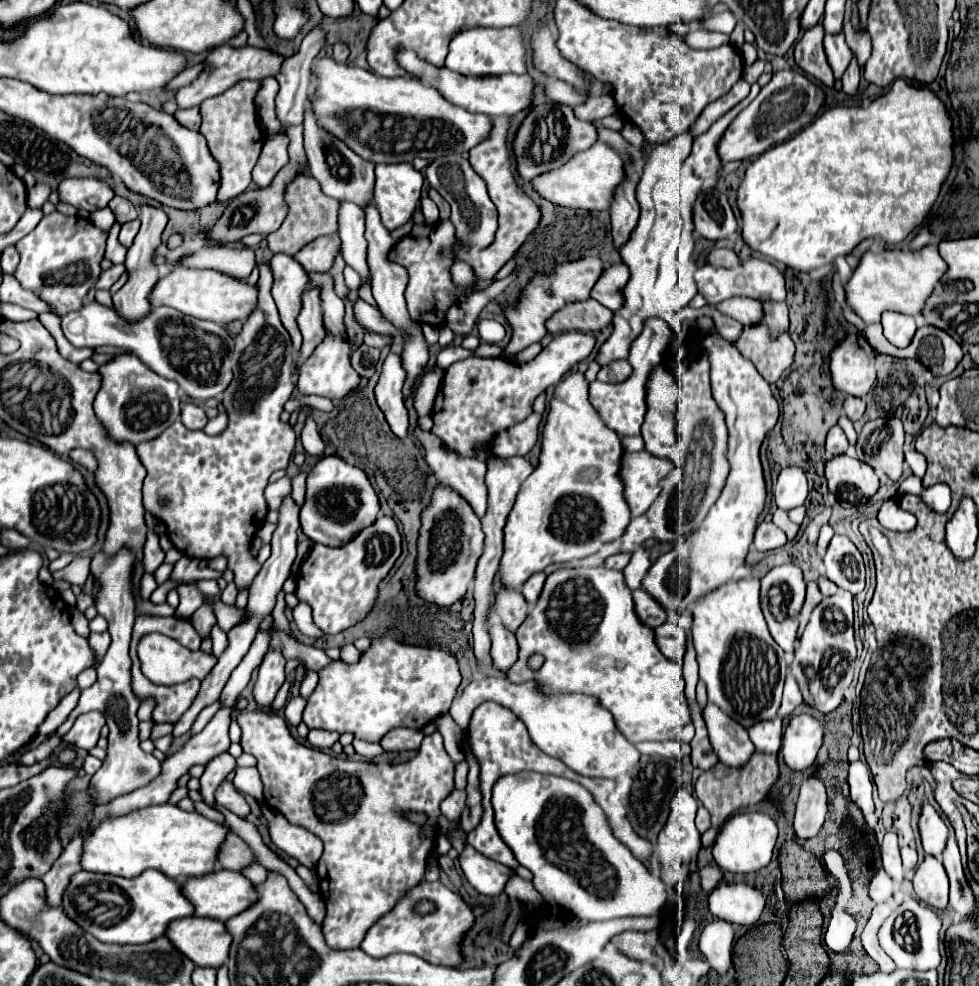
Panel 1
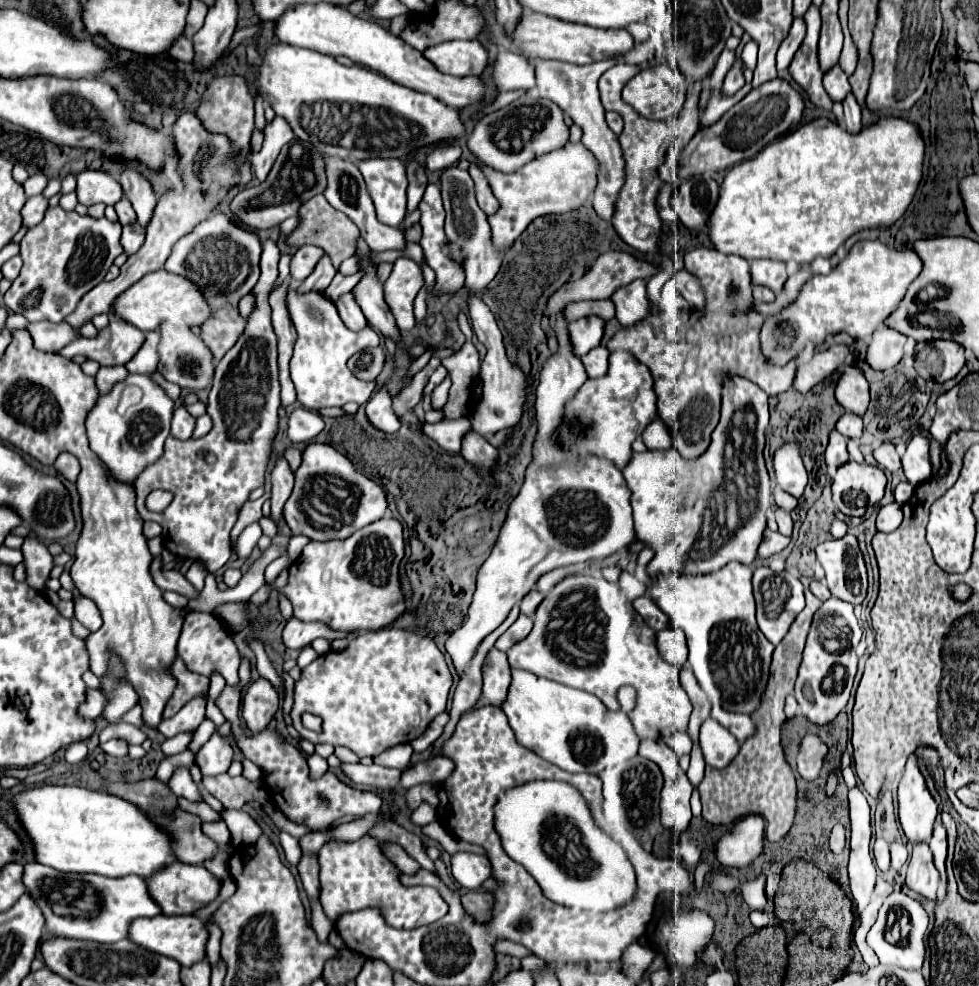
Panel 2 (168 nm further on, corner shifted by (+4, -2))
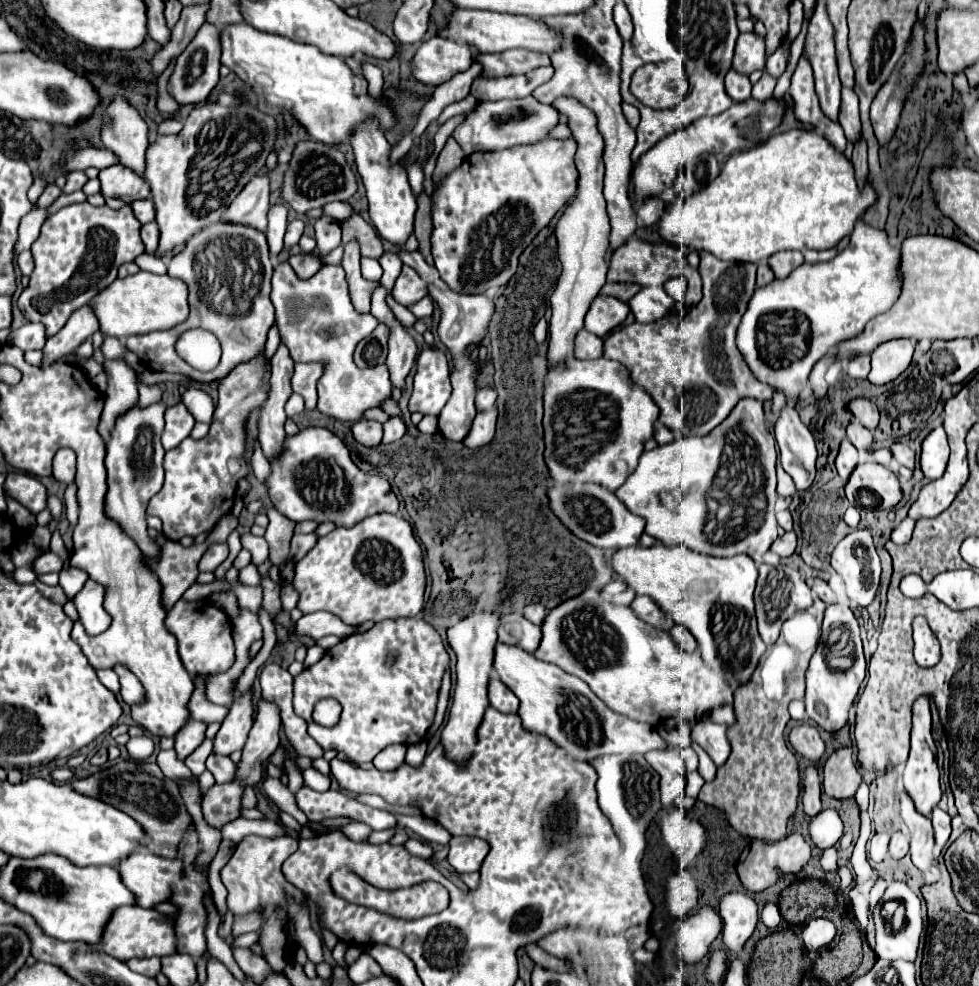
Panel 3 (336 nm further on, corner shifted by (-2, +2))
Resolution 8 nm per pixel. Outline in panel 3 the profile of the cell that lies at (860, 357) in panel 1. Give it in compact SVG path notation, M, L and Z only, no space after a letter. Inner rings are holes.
M857 398L849 404L853 416L867 428L867 430L875 430L879 426L879 410L871 400L865 398Z

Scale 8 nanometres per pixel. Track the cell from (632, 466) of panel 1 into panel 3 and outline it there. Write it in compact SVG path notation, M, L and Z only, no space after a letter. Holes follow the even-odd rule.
M745 398L735 406L729 418L721 422L709 436L703 438L679 436L669 444L657 446L651 452L643 452L635 472L623 482L623 486L615 490L615 496L627 506L627 510L631 510L637 516L643 516L647 522L645 532L663 542L665 546L685 544L687 548L701 554L705 552L709 556L747 554L757 564L761 564L763 554L777 538L777 520L773 510L777 500L775 476L769 476L761 470L759 456L751 456L747 440L737 440L735 436L727 438L727 434L735 430L747 434L753 440L753 446L759 452L761 460L763 458L767 460L767 456L777 456L775 438L769 434L765 426L763 404L759 400ZM675 488L683 490L681 504L677 504L675 508L667 508L661 502L657 502L657 494L661 490Z

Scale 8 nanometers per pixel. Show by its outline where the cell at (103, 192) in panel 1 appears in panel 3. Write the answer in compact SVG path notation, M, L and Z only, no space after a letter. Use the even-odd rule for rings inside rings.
M121 164L101 170L99 180L101 180L103 196L113 196L127 204L135 200L145 200L151 196L151 188L147 186L147 182L139 174L133 174L133 170Z

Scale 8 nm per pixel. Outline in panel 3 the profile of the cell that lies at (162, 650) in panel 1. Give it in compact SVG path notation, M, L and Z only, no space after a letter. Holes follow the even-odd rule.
M179 600L169 614L165 616L165 626L177 638L179 658L191 676L201 674L217 674L225 672L235 662L235 646L231 638L231 624L223 610L217 610L213 604L205 604L205 600Z

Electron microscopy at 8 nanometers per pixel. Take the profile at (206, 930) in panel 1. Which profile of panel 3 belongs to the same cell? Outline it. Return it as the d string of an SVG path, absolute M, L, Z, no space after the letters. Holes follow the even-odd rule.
M121 906L115 910L113 918L109 918L109 922L105 924L101 944L105 954L121 962L127 962L129 958L151 958L151 956L161 958L167 954L175 954L173 920L169 916L159 914L157 910L145 910L141 906Z

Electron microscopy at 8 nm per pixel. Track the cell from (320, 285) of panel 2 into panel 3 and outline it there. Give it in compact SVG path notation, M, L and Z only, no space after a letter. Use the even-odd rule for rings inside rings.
M321 216L313 228L315 228L317 248L321 250L321 254L327 254L341 244L341 226L337 220L329 216Z

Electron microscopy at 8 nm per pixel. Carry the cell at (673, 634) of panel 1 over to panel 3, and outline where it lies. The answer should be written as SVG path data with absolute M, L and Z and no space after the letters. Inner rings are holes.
M681 624L673 626L671 636L673 636L675 644L677 644L683 652L693 652L693 650L697 650L697 640L693 638L693 634L691 634L685 626L681 626Z

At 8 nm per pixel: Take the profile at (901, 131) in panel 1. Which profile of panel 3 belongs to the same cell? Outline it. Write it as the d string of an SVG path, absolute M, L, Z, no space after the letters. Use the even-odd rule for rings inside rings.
M789 130L785 134L769 136L763 144L733 152L721 166L719 176L691 194L689 198L675 196L665 204L659 218L659 236L665 242L685 250L703 250L719 260L751 262L767 260L781 250L825 250L839 244L841 238L853 232L857 218L875 204L877 194L867 184L863 192L857 190L851 162L839 154L825 138L809 130Z

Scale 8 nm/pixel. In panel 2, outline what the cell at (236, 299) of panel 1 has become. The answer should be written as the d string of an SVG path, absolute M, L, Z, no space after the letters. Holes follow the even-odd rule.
M157 270L151 272L147 276L143 276L139 282L135 282L129 290L125 290L117 300L115 300L115 312L131 322L133 326L137 326L139 330L155 330L163 320L169 318L179 318L183 320L187 326L201 326L209 316L211 316L211 306L207 306L207 300L203 298L203 294L199 294L199 286L193 286L191 280L179 276L179 274L171 274L167 270Z

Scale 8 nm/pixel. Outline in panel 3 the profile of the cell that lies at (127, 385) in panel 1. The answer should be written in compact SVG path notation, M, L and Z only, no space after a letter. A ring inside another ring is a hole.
M157 402L145 410L135 406L133 410L125 412L107 442L107 494L105 494L105 516L121 526L125 534L129 534L139 550L147 556L157 556L159 546L147 536L147 504L151 496L155 496L163 486L163 456L165 450L161 446L161 432L163 432L163 414L165 404Z

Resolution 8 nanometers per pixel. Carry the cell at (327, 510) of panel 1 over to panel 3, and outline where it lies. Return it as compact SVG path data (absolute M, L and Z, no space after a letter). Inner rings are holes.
M313 426L303 428L295 436L285 438L285 450L283 450L281 458L277 458L277 462L271 464L271 474L267 476L265 486L267 486L273 506L293 522L317 520L321 524L335 522L337 526L353 526L353 524L357 524L373 514L379 514L379 512L395 514L399 508L397 496L385 478L361 472L353 464L347 446L335 434L331 434L325 428L313 428Z

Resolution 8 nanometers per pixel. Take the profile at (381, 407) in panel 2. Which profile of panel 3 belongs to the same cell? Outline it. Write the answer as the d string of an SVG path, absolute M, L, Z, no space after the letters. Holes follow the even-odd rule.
M359 420L351 426L351 434L353 434L355 442L359 442L361 446L373 448L381 442L383 426L379 422L373 422L373 420Z

